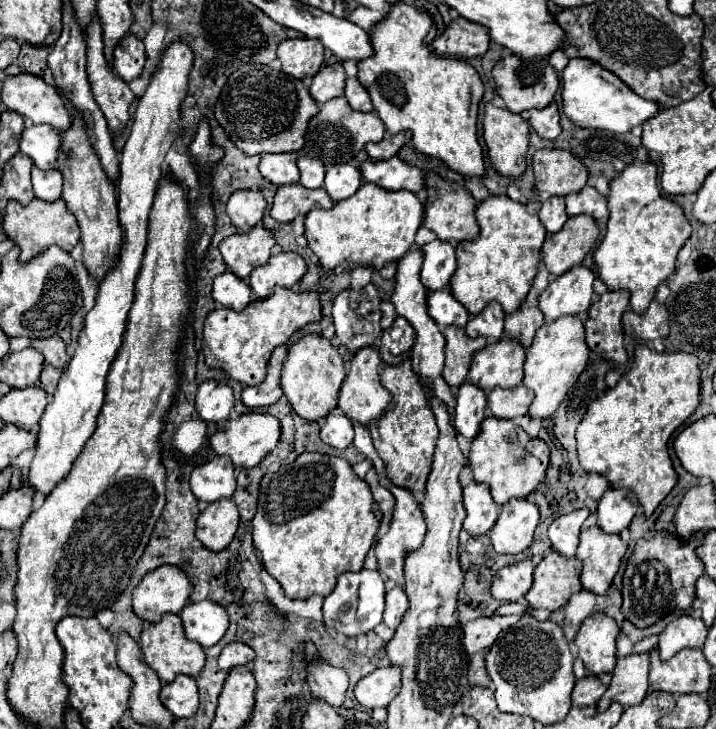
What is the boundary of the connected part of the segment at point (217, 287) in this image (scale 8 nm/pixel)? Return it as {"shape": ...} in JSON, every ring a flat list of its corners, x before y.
{"shape":[[226,270,224,274,214,278,212,298,224,308,240,312,250,304,252,292,250,292,250,286,242,278,238,278,230,270]]}

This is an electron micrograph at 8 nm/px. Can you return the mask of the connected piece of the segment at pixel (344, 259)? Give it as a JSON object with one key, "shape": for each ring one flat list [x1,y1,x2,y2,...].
{"shape":[[350,164,330,166,324,188,336,204,330,210,310,210,306,214,304,236,308,240,308,248,318,256,322,268,326,270,336,268,338,264,382,268,386,262,398,260,408,252,408,248,414,244,416,230,422,224,424,206,416,194,408,190,392,192,376,184,362,184,360,178,360,170]]}

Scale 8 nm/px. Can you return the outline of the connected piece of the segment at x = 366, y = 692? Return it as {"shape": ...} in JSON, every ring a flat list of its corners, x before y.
{"shape":[[382,666,376,668,372,674,364,676,356,684,354,696,362,706,378,708,378,706,388,706,390,700,398,694,398,688,400,688,398,668]]}

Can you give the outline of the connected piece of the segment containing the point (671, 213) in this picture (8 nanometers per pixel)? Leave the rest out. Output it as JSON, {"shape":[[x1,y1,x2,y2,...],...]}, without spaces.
{"shape":[[632,162,610,180,608,194,608,226,600,246,594,252,594,264,600,280,608,290,628,288,632,292,630,306,634,312,644,312,652,302,660,282,674,274,678,250,690,238,690,222,682,208,664,198,656,182,656,166,652,162]]}

